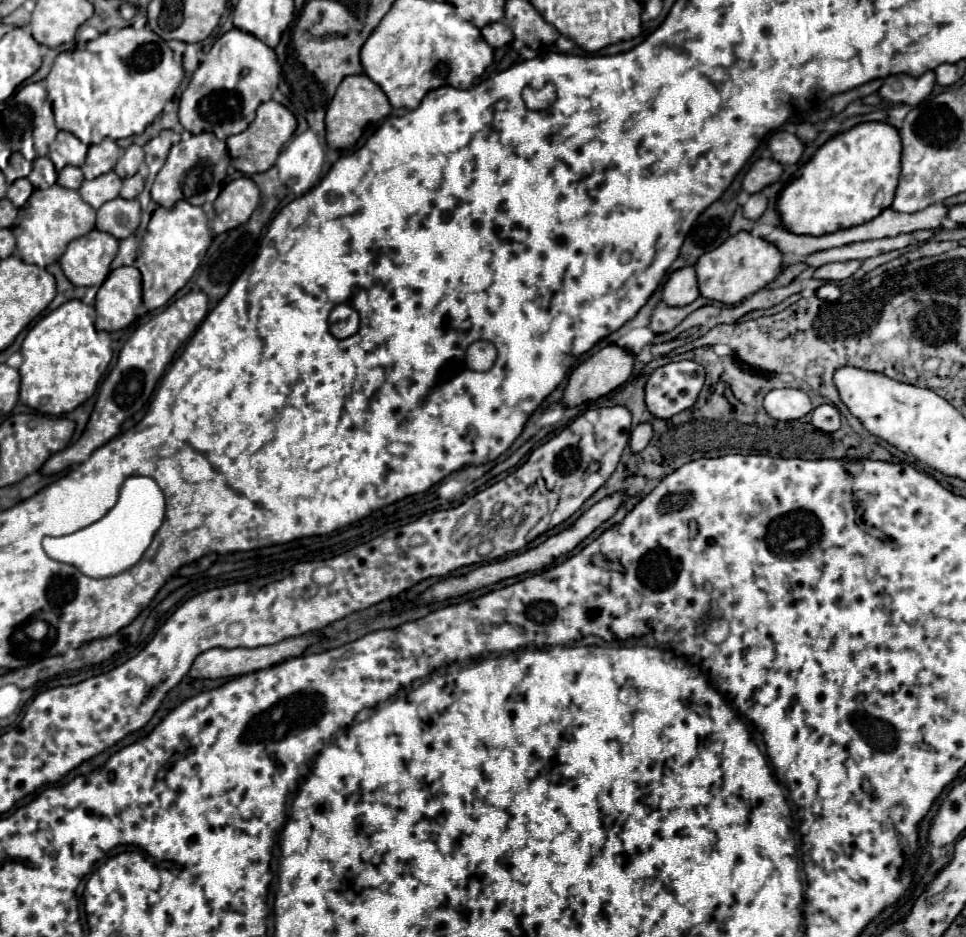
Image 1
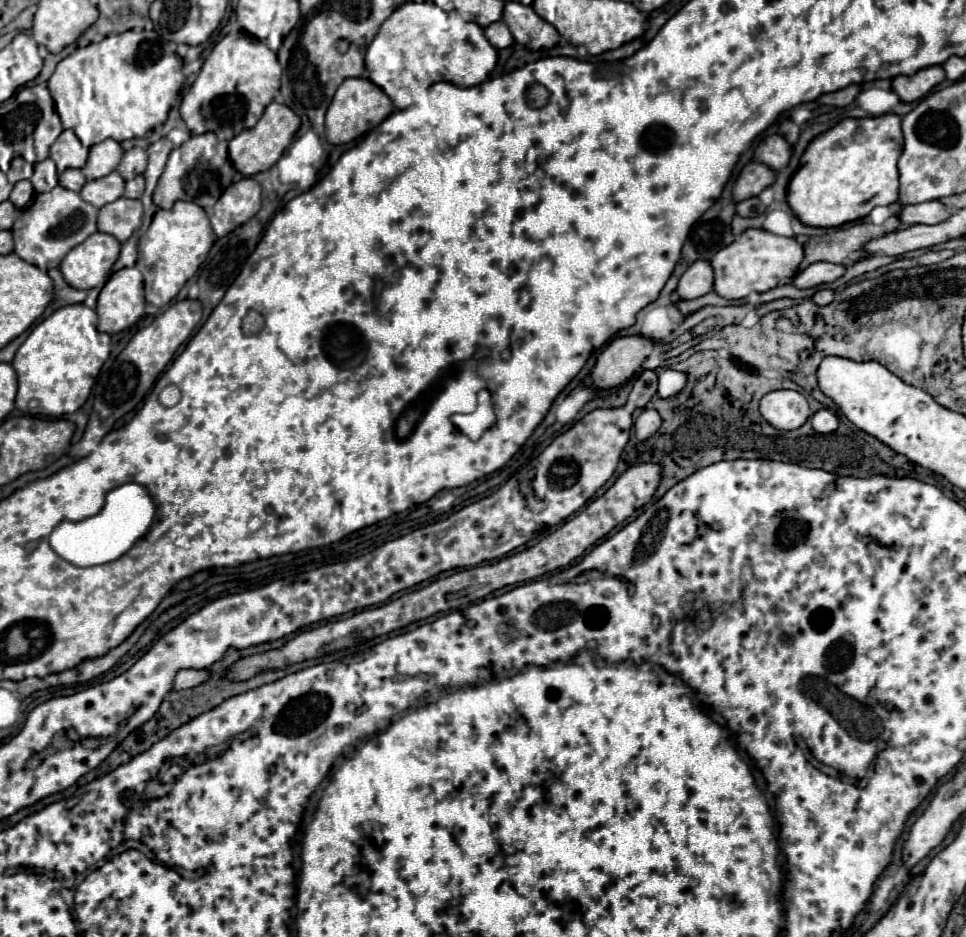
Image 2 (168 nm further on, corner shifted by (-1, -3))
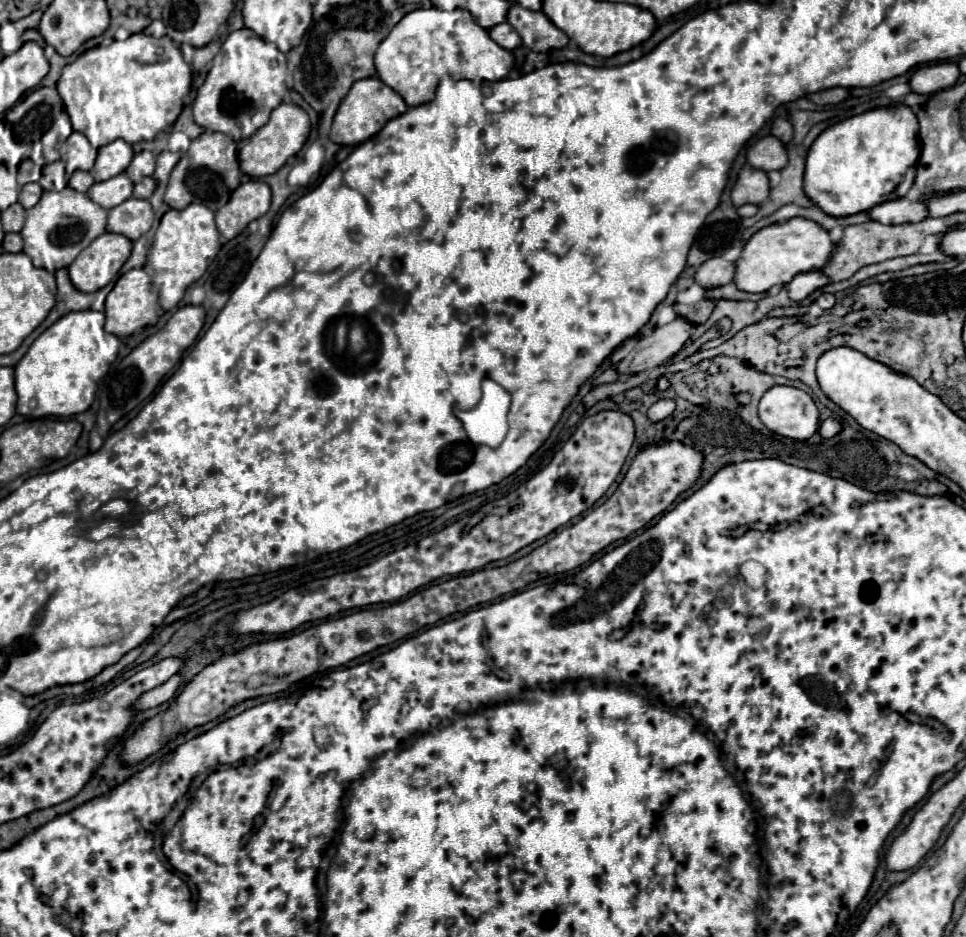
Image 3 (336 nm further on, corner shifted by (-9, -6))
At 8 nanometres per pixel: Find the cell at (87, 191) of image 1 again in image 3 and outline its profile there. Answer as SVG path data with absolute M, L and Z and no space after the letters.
M122 172L110 180L104 180L104 182L96 182L92 184L88 196L100 204L102 208L110 210L118 204L122 204L124 200L128 200L132 196L132 190L134 190L134 182Z

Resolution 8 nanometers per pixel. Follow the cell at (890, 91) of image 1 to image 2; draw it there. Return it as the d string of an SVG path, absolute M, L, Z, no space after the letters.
M940 65L922 69L914 73L914 77L898 75L892 79L892 91L904 101L904 103L916 103L922 97L926 97L940 81L944 79L944 69Z

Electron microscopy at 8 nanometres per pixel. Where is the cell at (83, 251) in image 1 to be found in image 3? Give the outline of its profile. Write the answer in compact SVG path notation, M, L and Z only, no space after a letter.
M106 232L106 234L98 236L68 266L68 274L70 274L70 280L72 280L74 288L78 288L80 292L96 292L96 290L104 288L108 282L112 282L112 280L118 278L118 272L120 272L122 264L128 260L130 252L132 252L132 242L126 236L112 234L112 232Z

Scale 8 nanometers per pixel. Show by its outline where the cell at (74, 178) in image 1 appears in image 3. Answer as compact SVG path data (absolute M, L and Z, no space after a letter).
M74 172L68 182L68 186L78 192L86 192L92 184L94 184L94 178L90 176L90 172Z

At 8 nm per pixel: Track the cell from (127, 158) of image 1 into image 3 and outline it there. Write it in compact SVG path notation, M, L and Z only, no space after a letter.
M138 152L130 162L130 166L126 168L126 174L130 176L132 182L140 182L142 178L154 174L154 166L156 166L156 156L152 152Z

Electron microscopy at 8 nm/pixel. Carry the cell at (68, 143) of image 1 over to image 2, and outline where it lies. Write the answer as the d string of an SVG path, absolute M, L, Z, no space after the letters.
M62 131L56 143L50 147L50 157L56 163L58 173L70 167L84 167L88 159L88 149L78 141L78 137L72 131Z

